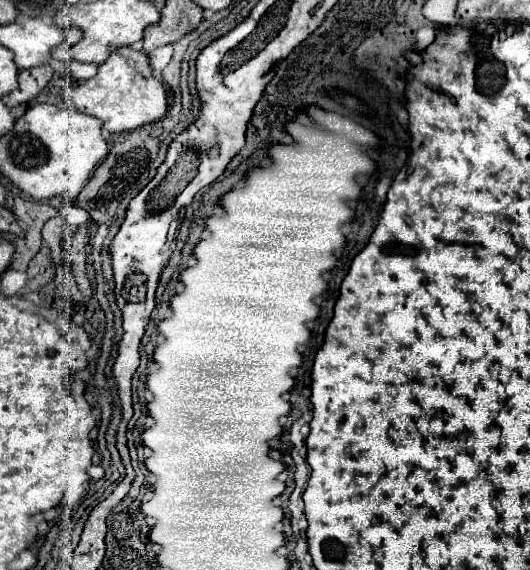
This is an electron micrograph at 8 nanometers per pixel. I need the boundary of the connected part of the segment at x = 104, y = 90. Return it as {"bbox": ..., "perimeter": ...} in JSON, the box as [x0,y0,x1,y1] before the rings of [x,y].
{"bbox":[67,48,167,132],"perimeter":[[[121,48],[115,50],[103,64],[95,78],[71,90],[67,100],[75,110],[99,118],[109,132],[127,132],[161,120],[167,114],[167,94],[161,80],[155,80],[149,70],[149,58],[143,50]]]}

